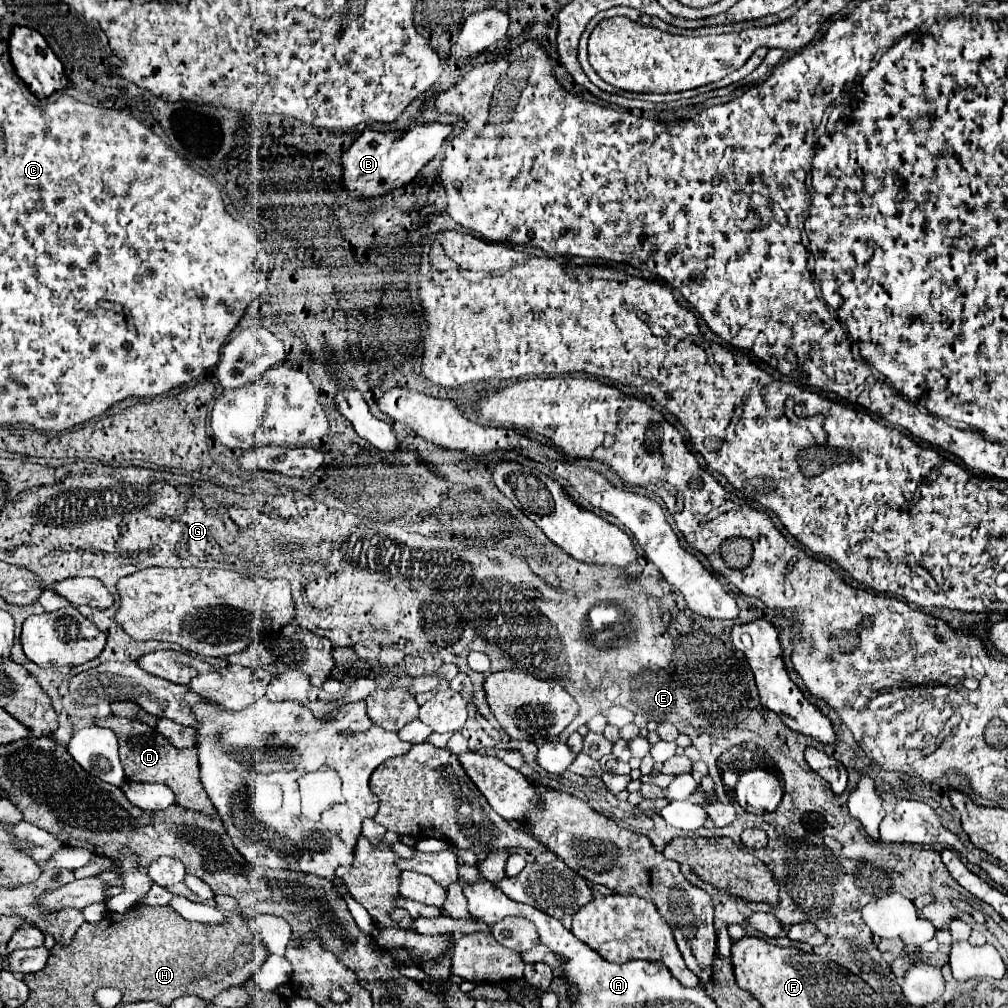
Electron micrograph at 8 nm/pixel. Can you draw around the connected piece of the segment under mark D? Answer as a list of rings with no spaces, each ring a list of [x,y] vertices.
[[[109,717],[109,719],[99,719],[95,725],[109,727],[117,733],[119,737],[119,755],[121,755],[121,765],[125,769],[125,775],[129,781],[141,781],[141,783],[163,783],[169,785],[169,789],[175,793],[175,803],[199,811],[203,815],[209,815],[211,819],[217,819],[217,811],[213,803],[209,801],[207,793],[203,791],[203,785],[199,781],[199,763],[197,763],[197,751],[195,747],[191,749],[177,749],[173,747],[161,733],[151,729],[149,725],[125,717]]]

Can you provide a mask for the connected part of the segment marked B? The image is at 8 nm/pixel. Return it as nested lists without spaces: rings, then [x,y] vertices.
[[[439,121],[413,123],[403,131],[375,131],[367,127],[355,143],[343,153],[343,185],[359,197],[383,195],[395,187],[411,183],[417,173],[439,153],[443,141],[449,137],[451,125]]]

